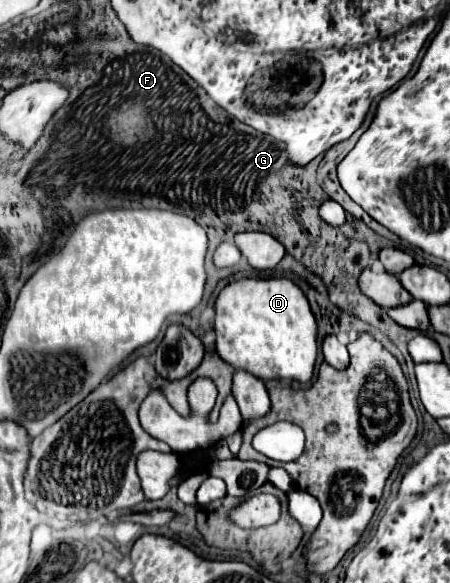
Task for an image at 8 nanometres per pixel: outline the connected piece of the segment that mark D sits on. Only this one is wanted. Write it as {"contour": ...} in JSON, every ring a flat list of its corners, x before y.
{"contour":[[241,279,229,283,215,301,217,355,235,371,247,371,263,381,283,379,309,383,317,359,317,321,307,297,291,279]]}

